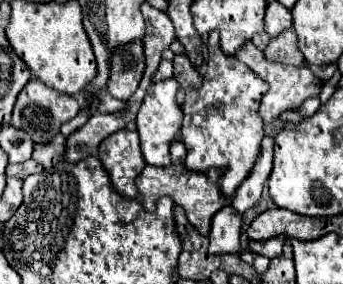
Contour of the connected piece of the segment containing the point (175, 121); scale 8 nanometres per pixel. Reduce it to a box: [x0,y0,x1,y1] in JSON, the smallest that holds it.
[136,79,182,167]

